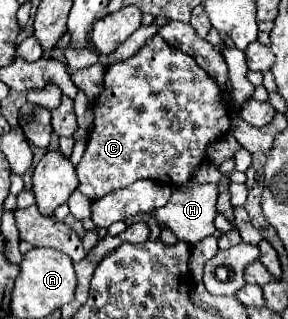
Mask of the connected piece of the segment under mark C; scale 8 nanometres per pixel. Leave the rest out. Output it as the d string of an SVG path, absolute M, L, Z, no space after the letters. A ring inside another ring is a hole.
M157 33L129 59L109 65L103 77L105 89L93 103L95 123L87 141L85 155L77 165L79 191L91 201L109 191L127 187L137 179L151 179L171 187L187 183L193 169L205 161L205 147L229 131L229 111L221 101L217 83L187 53L171 47Z

